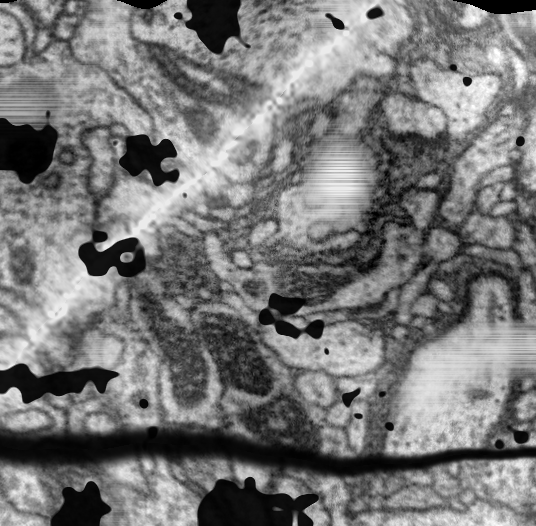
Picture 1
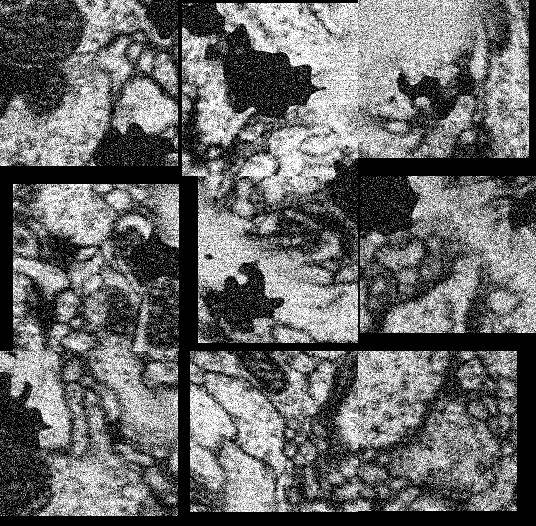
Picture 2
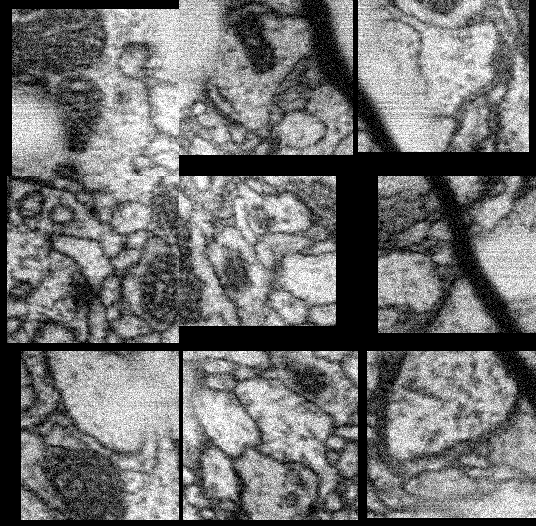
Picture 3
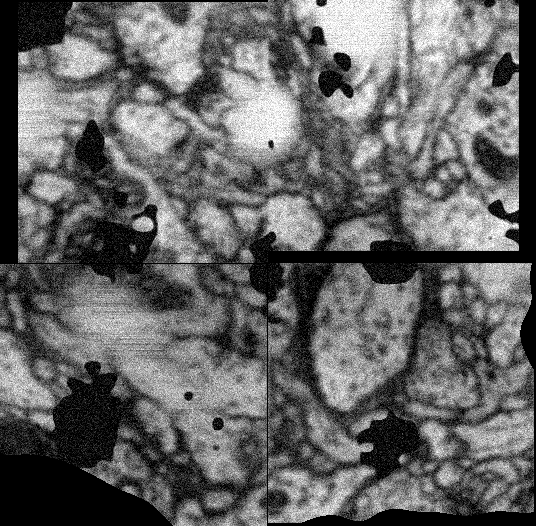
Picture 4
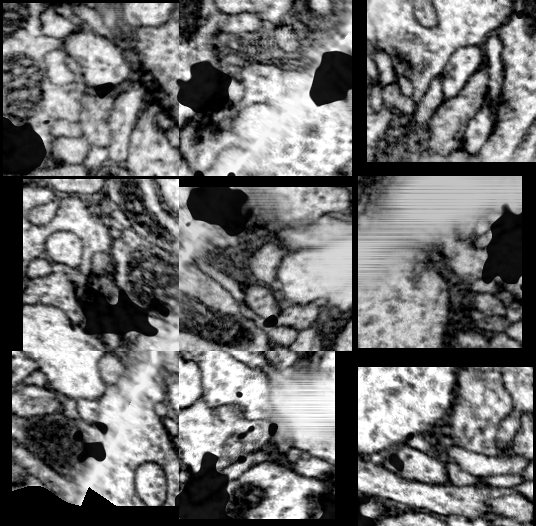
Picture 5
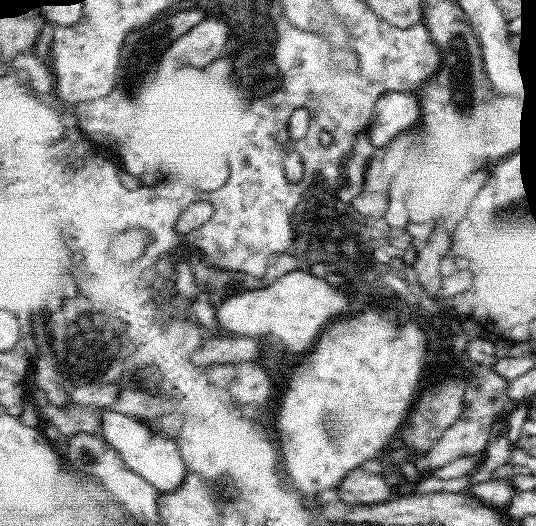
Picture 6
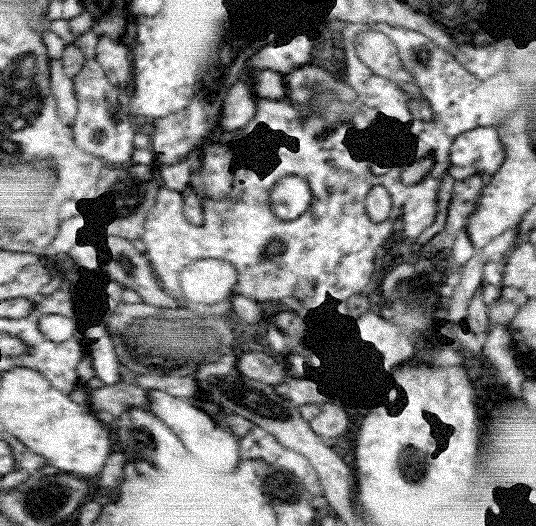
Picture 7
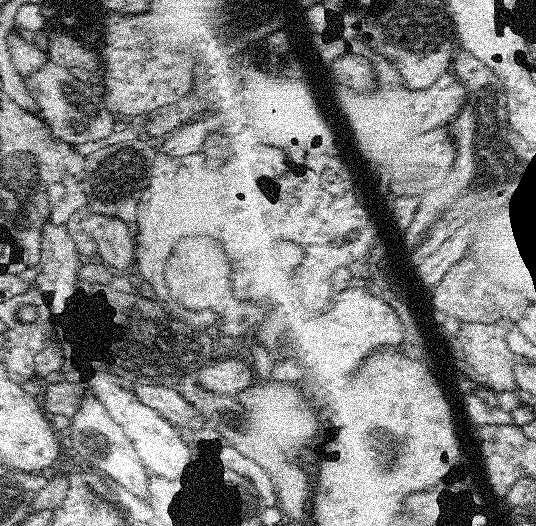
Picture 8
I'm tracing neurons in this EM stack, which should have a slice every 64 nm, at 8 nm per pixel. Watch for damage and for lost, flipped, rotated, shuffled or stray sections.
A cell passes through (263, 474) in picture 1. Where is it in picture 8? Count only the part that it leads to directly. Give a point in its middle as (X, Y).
(158, 445)

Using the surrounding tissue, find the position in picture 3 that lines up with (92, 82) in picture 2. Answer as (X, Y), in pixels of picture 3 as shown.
(122, 90)

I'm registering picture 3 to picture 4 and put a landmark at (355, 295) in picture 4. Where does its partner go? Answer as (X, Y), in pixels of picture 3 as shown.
(448, 360)

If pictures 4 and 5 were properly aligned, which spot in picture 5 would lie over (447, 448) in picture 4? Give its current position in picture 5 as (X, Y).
(499, 511)

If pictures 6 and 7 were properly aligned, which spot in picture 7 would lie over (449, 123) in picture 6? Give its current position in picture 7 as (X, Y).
(524, 152)

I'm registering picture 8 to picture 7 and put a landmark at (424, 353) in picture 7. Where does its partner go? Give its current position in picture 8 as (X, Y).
(407, 332)

